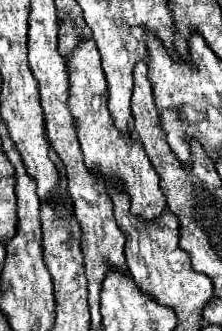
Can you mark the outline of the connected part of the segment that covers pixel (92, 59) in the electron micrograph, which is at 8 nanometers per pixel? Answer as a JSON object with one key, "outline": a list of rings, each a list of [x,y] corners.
{"outline":[[[81,39],[81,45],[73,49],[67,61],[69,73],[69,109],[77,125],[77,137],[81,143],[81,151],[85,155],[85,165],[89,169],[97,167],[97,171],[105,179],[115,179],[131,197],[131,213],[153,219],[159,217],[165,209],[165,197],[159,189],[159,175],[153,169],[147,153],[139,139],[129,137],[129,133],[121,133],[111,119],[107,107],[107,81],[101,69],[101,57],[93,39]]]}

